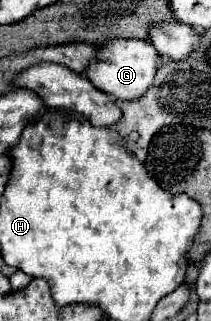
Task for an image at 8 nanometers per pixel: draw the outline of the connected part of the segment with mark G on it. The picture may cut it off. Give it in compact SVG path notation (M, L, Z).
M111 40L111 44L103 44L103 48L97 48L97 58L87 66L85 76L91 80L91 84L99 90L103 90L109 96L115 96L119 100L133 100L147 92L151 86L151 80L157 72L157 50L151 42L143 40Z

